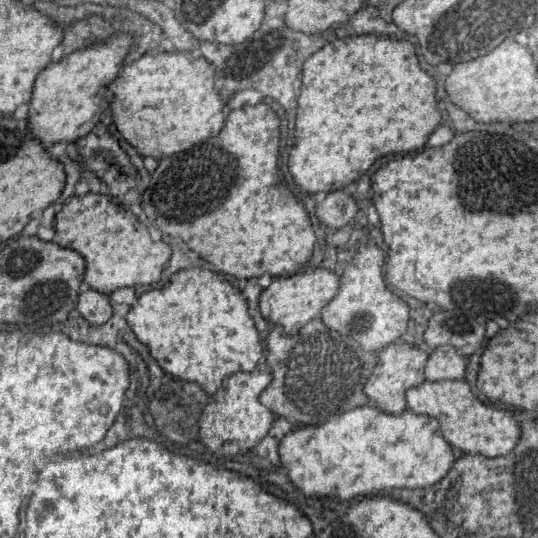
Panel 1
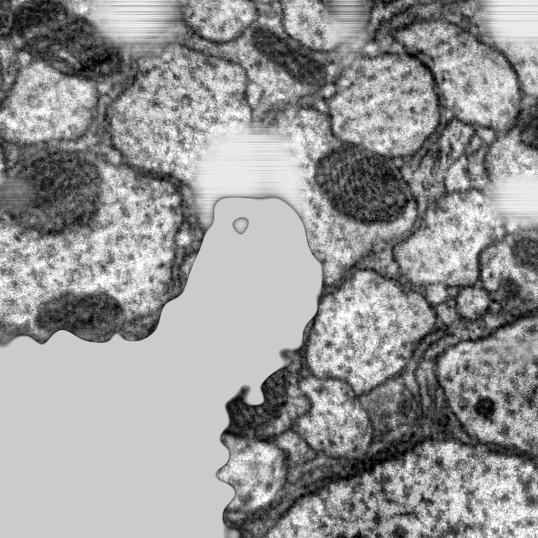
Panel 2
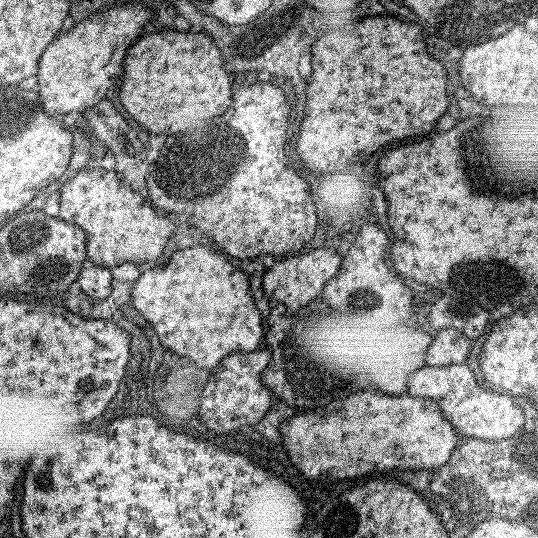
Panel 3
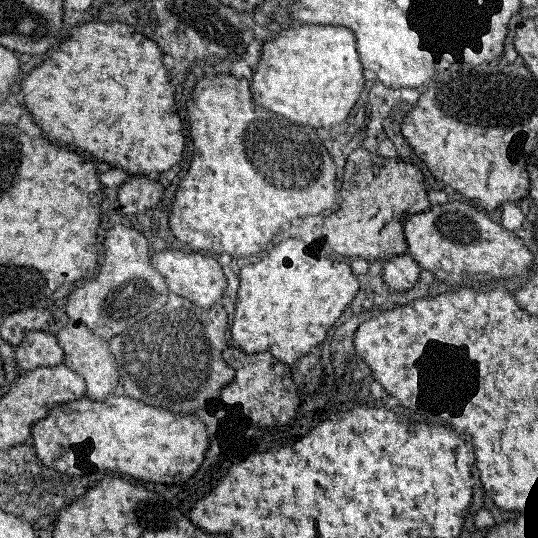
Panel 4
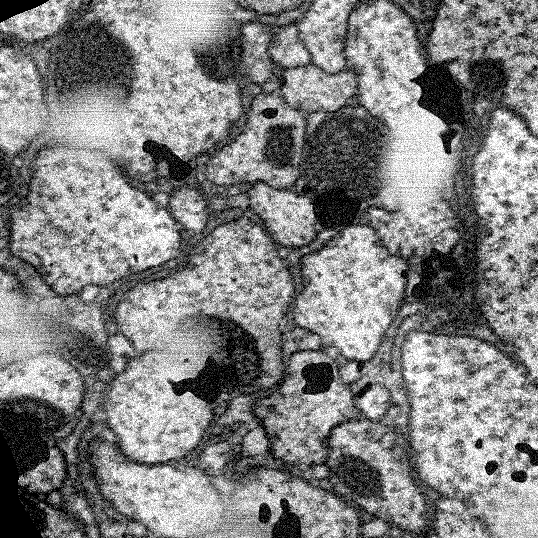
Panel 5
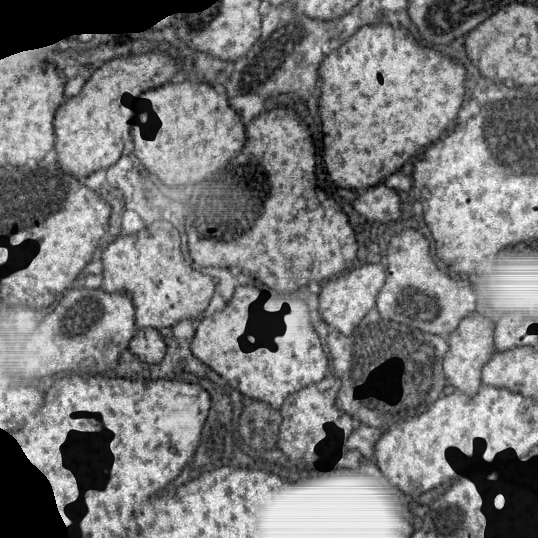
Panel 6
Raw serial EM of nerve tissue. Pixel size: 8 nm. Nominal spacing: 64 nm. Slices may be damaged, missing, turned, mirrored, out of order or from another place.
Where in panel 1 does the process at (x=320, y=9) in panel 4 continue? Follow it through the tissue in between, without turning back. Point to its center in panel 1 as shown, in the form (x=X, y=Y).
(x=68, y=98)

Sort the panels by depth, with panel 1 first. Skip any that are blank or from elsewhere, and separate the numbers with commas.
1, 3, 2, 5, 6, 4

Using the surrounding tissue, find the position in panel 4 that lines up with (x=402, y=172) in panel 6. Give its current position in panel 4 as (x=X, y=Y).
(x=114, y=170)

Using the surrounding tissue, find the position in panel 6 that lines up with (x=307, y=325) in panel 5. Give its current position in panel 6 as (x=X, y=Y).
(x=235, y=298)

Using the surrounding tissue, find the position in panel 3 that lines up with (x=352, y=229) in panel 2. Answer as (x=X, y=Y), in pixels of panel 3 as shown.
(x=214, y=203)

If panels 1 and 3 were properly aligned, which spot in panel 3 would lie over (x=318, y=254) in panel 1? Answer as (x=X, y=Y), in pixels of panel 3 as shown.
(x=318, y=236)

